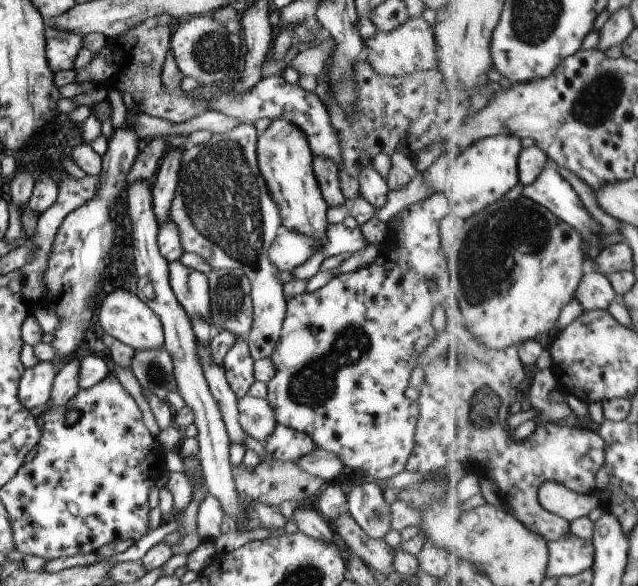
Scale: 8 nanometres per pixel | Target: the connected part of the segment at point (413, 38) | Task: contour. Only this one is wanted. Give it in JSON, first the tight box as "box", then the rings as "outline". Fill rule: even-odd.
{"box":[361,17,437,78],"outline":[[[425,17],[413,18],[401,24],[393,32],[377,33],[363,43],[361,58],[369,62],[369,66],[381,74],[381,76],[393,76],[405,78],[408,74],[417,71],[428,71],[437,69],[437,46],[433,36],[433,24]]]}

